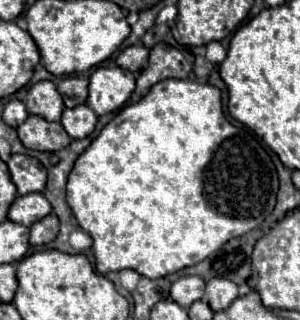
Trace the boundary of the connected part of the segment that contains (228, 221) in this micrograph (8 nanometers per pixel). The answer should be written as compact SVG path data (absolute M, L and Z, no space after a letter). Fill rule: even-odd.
M165 79L155 83L149 93L127 107L123 107L115 119L111 119L103 131L91 141L91 145L79 155L79 159L73 165L73 171L69 173L67 181L67 203L73 209L73 215L83 231L87 231L93 237L93 253L95 253L95 267L99 273L109 271L121 271L121 269L133 269L139 275L147 279L159 279L169 273L181 271L185 267L197 265L203 259L207 259L211 253L221 249L229 239L239 237L251 229L255 229L265 217L271 215L275 207L275 193L279 189L279 179L275 165L265 151L265 147L259 143L259 139L241 127L235 127L229 123L221 109L221 91L209 83L195 83L185 79Z

